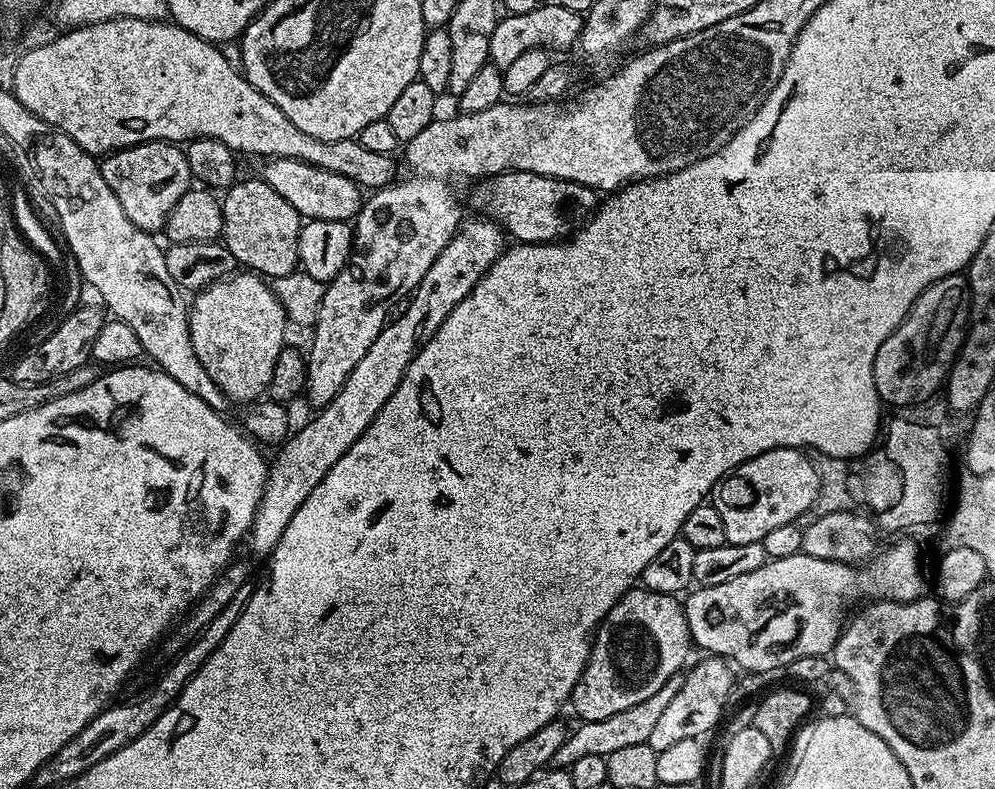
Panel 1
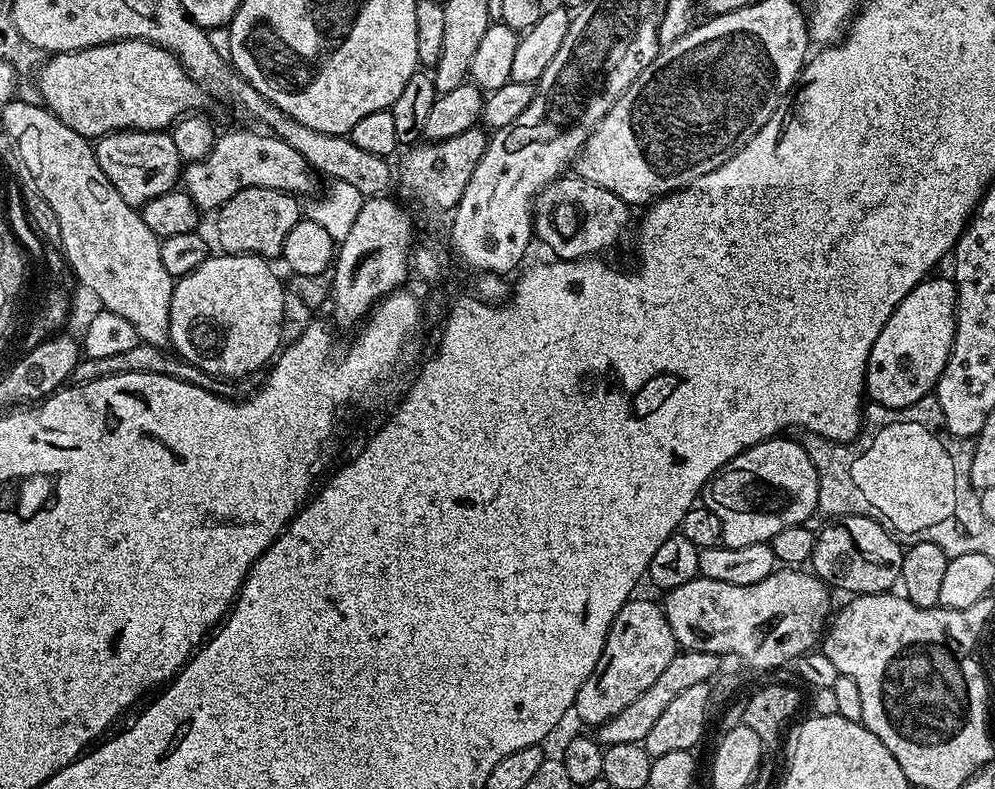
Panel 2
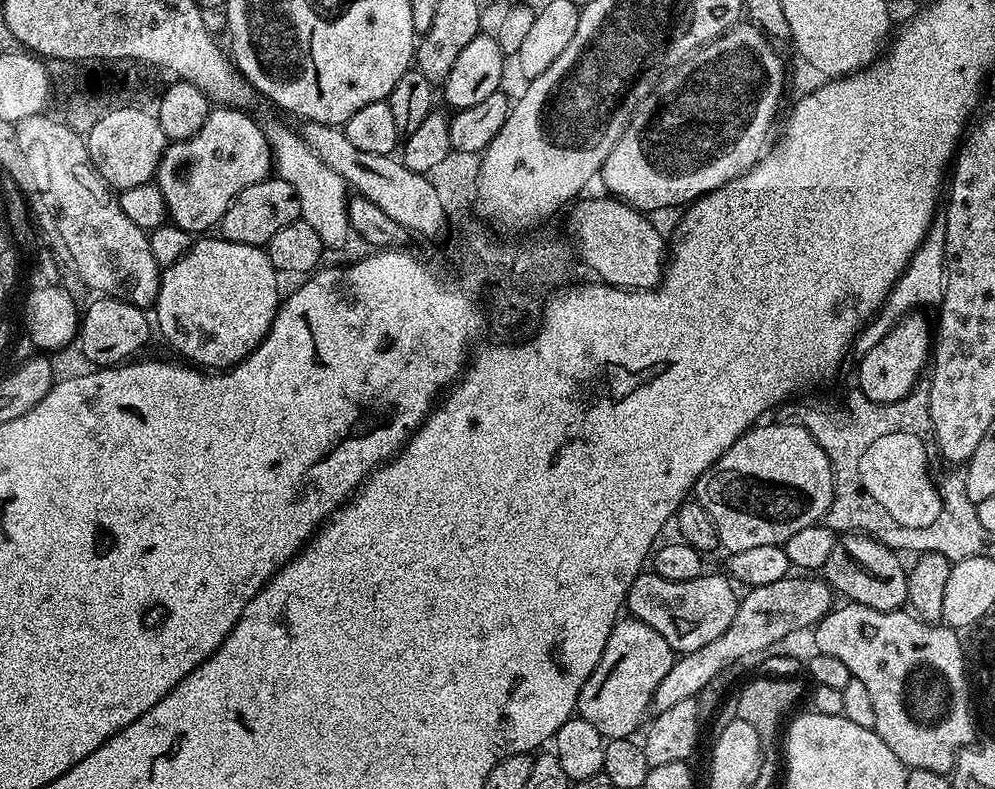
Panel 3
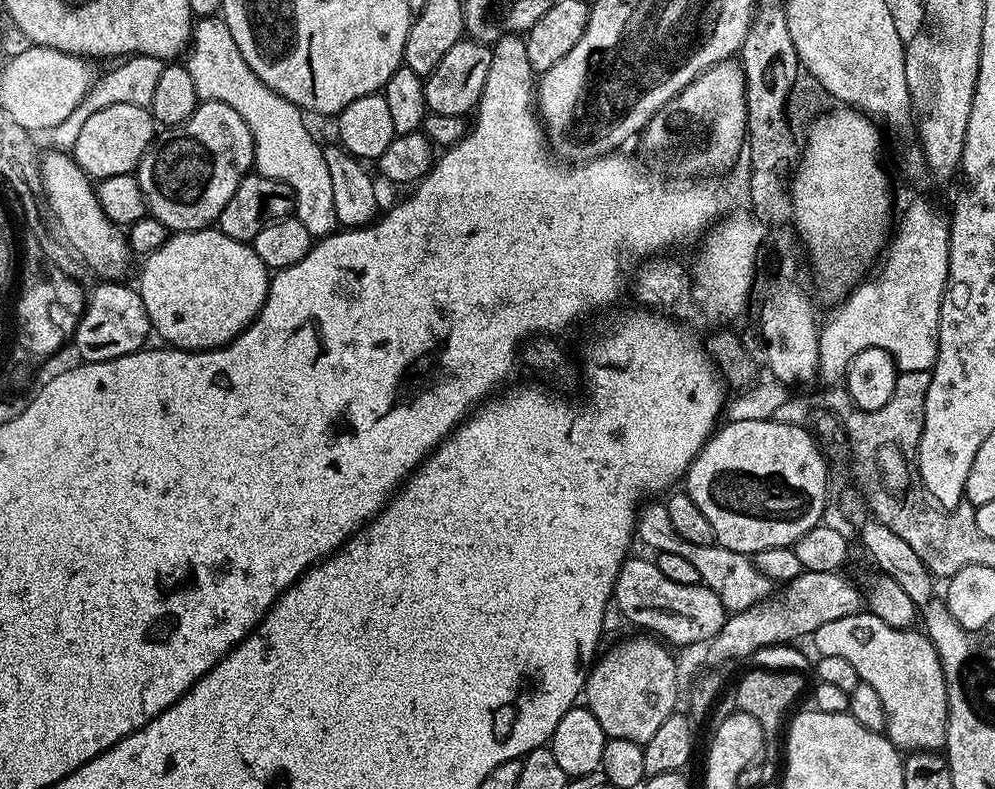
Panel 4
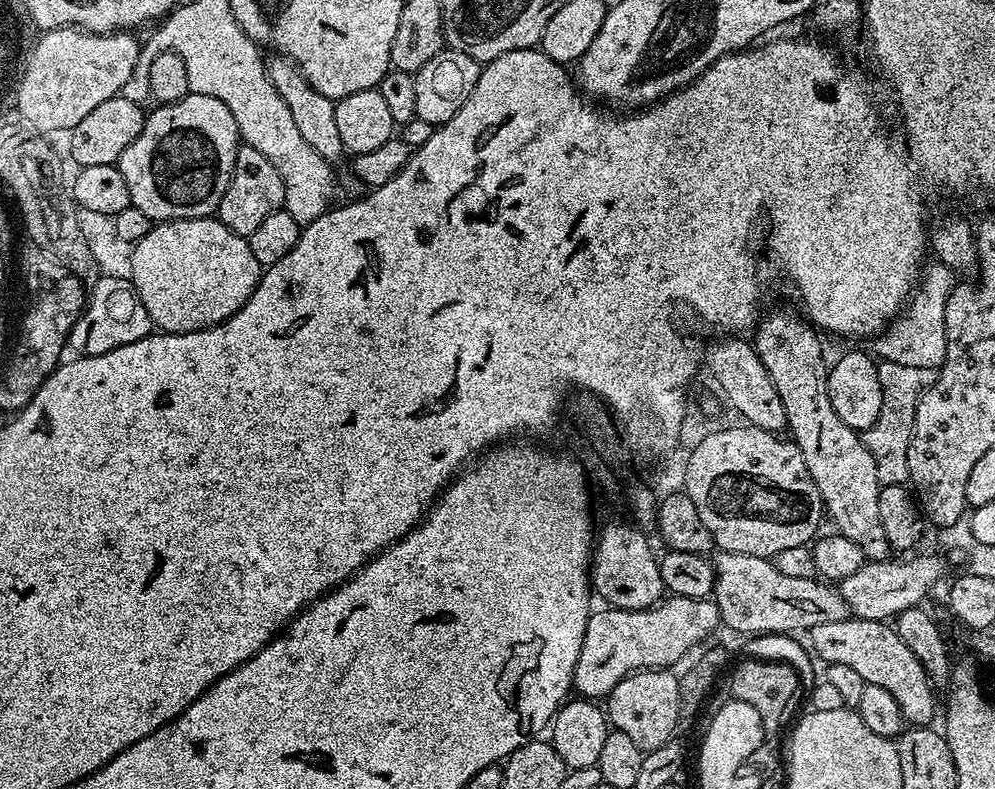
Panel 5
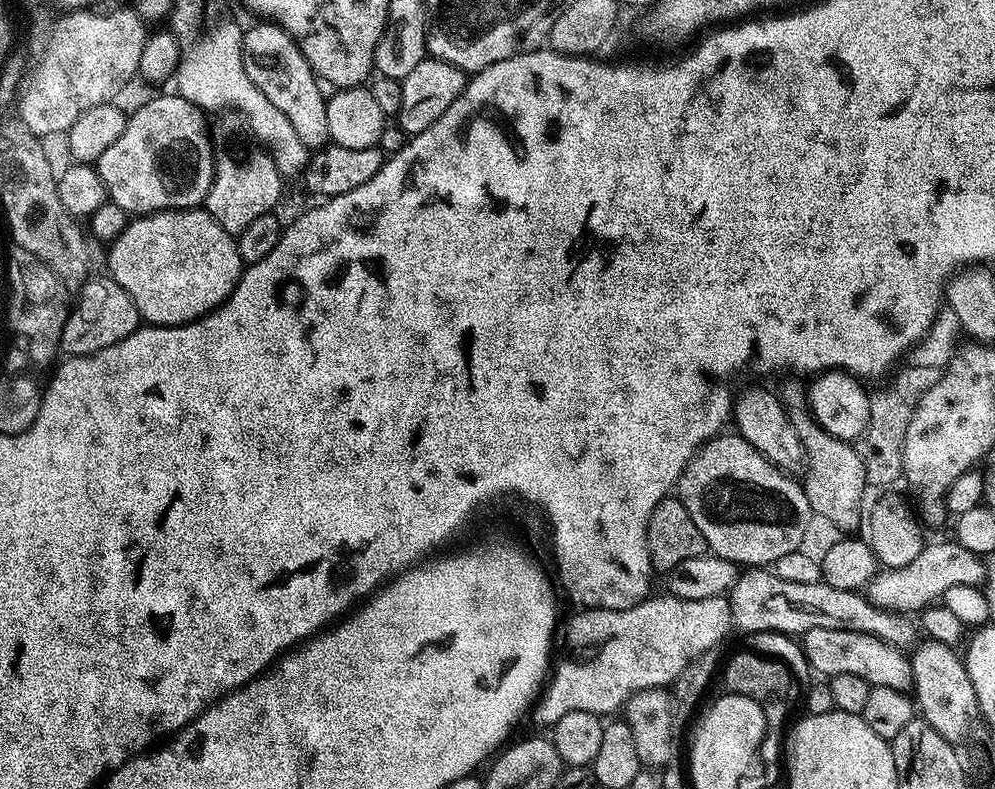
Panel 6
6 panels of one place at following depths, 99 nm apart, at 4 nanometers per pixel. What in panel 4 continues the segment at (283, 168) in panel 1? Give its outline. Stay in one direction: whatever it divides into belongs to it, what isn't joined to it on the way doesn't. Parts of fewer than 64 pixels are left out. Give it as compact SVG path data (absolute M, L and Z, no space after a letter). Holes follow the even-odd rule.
M206 100L197 104L194 114L190 114L185 124L169 127L153 139L134 175L142 186L149 216L162 222L169 233L193 232L213 227L219 221L222 210L226 210L226 202L234 198L234 190L238 190L242 178L253 171L254 158L254 138L241 114L226 102Z

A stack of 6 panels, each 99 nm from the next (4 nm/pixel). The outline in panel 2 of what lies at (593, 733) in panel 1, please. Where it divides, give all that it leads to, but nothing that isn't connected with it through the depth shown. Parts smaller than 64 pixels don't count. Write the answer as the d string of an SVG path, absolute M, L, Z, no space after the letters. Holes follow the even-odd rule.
M677 651L670 666L666 666L666 670L662 670L661 676L636 701L630 702L630 706L626 706L626 710L614 714L614 718L602 722L595 729L595 739L604 746L619 746L622 742L643 744L646 734L650 734L654 722L658 722L658 718L665 712L666 706L670 706L670 702L674 702L674 698L678 698L678 694L682 694L682 690L690 690L690 686L708 684L721 671L720 660L721 657L715 652Z

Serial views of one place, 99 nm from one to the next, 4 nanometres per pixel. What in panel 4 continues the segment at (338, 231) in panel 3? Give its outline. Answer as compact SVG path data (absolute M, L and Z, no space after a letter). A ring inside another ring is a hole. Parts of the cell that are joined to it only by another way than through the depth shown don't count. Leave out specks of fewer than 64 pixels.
M207 16L195 21L187 56L186 67L201 101L226 102L250 127L255 146L255 171L291 186L296 204L294 215L312 237L323 238L335 231L338 225L332 183L321 143L318 144L308 130L303 111L270 90L246 65L223 17Z

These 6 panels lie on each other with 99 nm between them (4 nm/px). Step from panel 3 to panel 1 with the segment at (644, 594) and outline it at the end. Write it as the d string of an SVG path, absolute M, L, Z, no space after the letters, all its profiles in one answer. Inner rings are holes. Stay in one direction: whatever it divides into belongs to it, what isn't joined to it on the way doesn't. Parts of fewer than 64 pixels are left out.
M896 544L889 552L883 552L871 562L856 567L822 558L810 558L800 551L790 558L765 559L758 570L750 570L750 574L738 574L738 578L730 578L730 582L722 582L722 586L697 587L696 592L689 591L688 600L683 601L691 643L695 647L697 644L705 648L705 653L727 658L737 669L745 668L743 671L748 674L769 674L775 668L784 670L797 658L827 657L832 651L832 645L840 637L849 615L848 608L855 609L861 603L860 596L864 602L907 602L921 599L925 595L919 550L912 544Z

